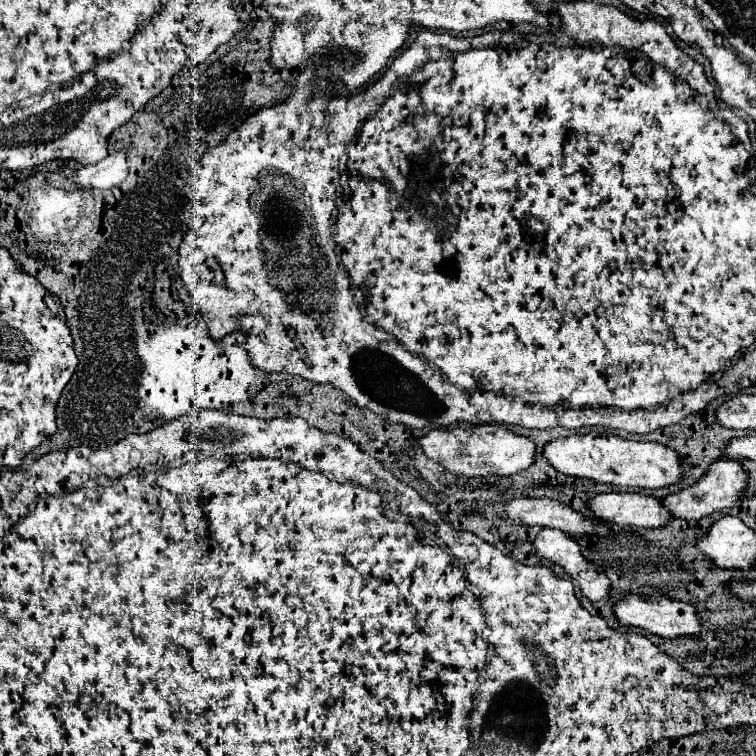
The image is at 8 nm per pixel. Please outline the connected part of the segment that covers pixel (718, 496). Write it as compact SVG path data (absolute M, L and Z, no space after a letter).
M720 459L708 467L708 473L704 473L704 477L700 477L700 481L694 481L692 485L680 489L678 493L666 495L660 501L672 513L672 517L702 519L704 515L732 507L742 497L744 487L746 487L746 473L744 473L742 465L734 459Z

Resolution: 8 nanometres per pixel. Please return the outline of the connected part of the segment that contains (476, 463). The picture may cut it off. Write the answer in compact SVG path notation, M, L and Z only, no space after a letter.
M478 425L472 429L432 429L428 435L418 439L418 445L422 447L424 455L440 465L444 465L450 473L464 475L464 477L482 477L482 475L512 475L522 469L528 469L532 465L534 455L534 441L530 437L522 437L506 429L504 425Z

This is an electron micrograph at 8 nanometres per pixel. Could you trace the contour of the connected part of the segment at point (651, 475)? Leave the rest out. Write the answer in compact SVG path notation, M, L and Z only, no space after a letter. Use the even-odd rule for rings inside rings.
M570 435L558 437L544 445L542 457L560 473L586 477L596 483L610 483L618 487L646 487L660 489L672 485L682 475L680 457L670 447L650 441L632 441L618 435Z

